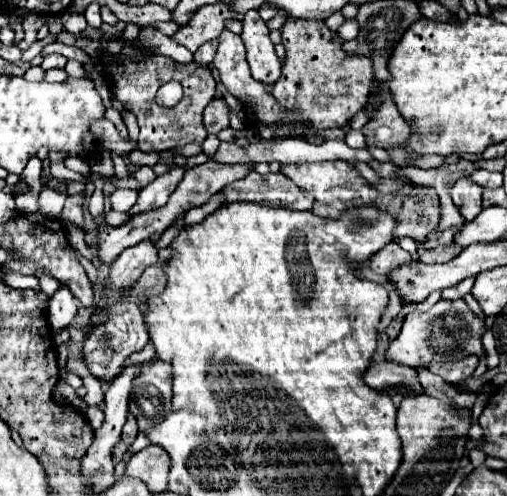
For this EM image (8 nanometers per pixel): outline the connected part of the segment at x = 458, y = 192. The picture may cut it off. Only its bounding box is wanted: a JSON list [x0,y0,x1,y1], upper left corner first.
[450,178,482,222]

